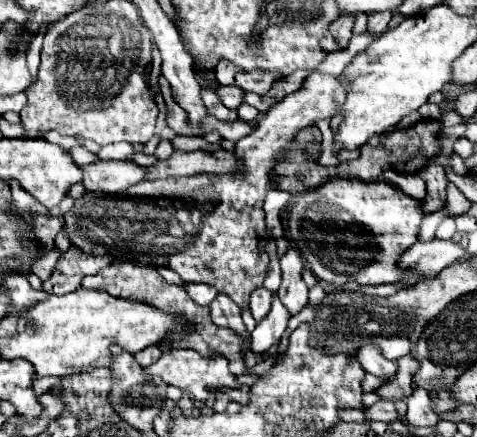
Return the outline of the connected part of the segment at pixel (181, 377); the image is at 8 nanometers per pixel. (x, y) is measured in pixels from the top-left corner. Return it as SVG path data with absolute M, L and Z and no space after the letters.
M169 350L169 352L163 352L157 362L153 362L151 366L147 366L143 370L143 374L145 376L161 376L161 380L165 384L171 384L171 386L177 386L179 390L189 392L195 400L207 400L209 398L209 392L207 392L209 386L213 386L215 392L217 392L219 386L229 386L229 388L239 386L237 378L229 372L227 360L223 356L203 358L195 350Z

